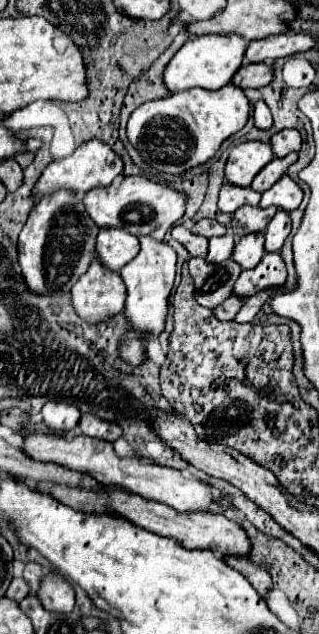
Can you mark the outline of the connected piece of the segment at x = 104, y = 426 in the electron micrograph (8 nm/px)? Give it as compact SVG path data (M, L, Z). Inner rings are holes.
M85 413L81 417L79 429L81 429L83 435L97 437L97 439L105 439L109 443L113 443L115 439L121 437L121 427L119 425L113 425L109 421L103 421L103 419L99 419L97 415L91 415L91 413Z

